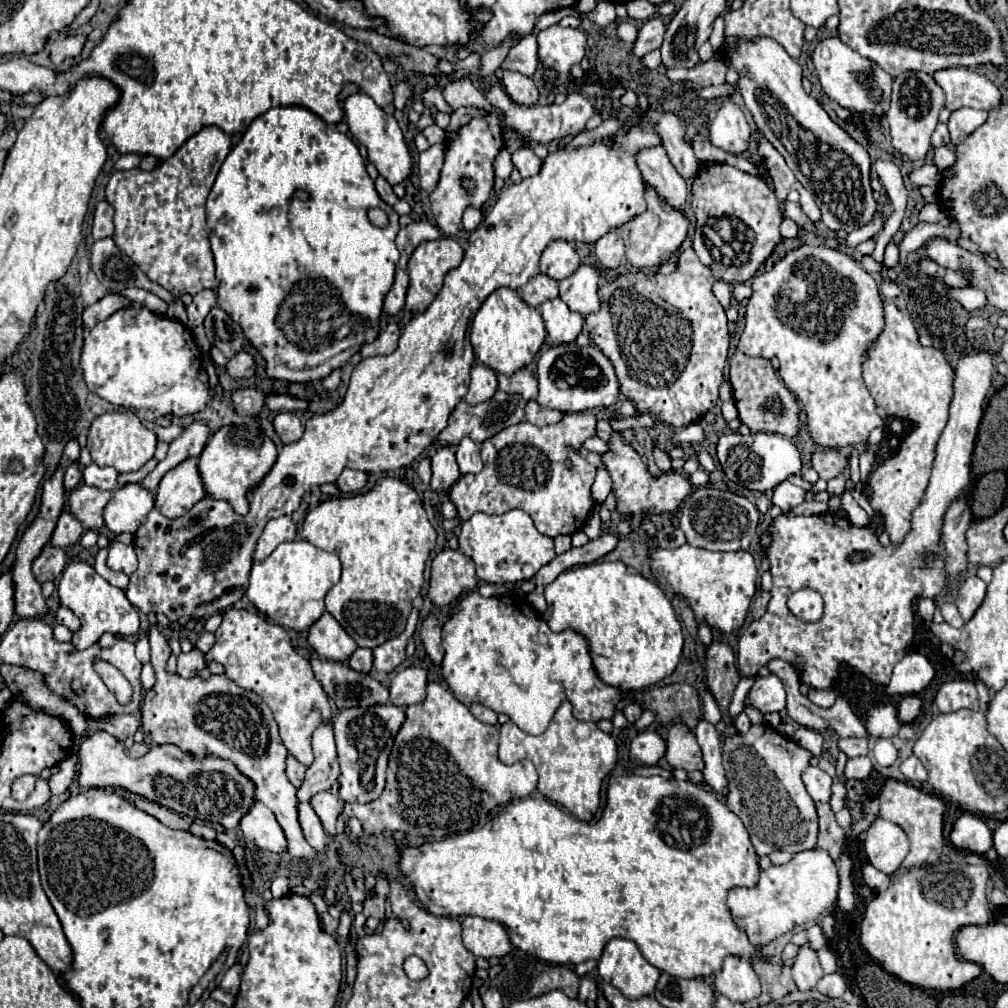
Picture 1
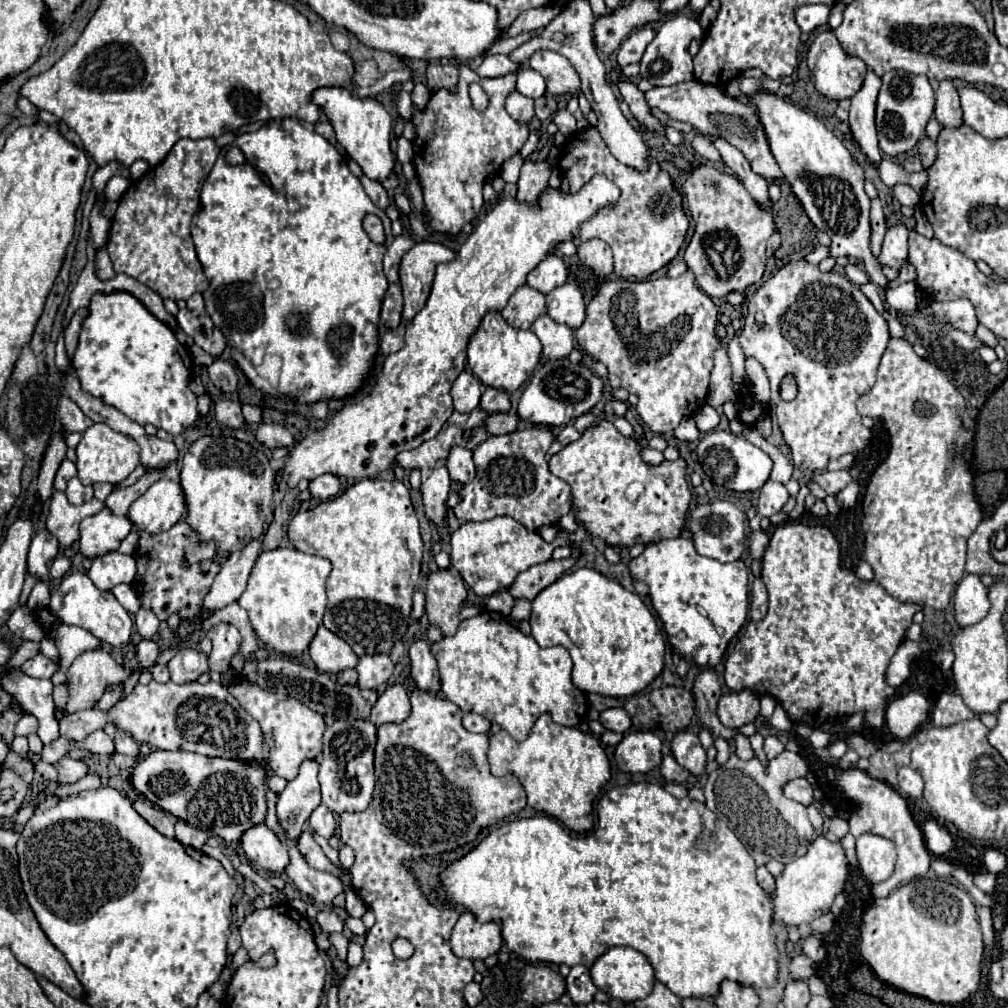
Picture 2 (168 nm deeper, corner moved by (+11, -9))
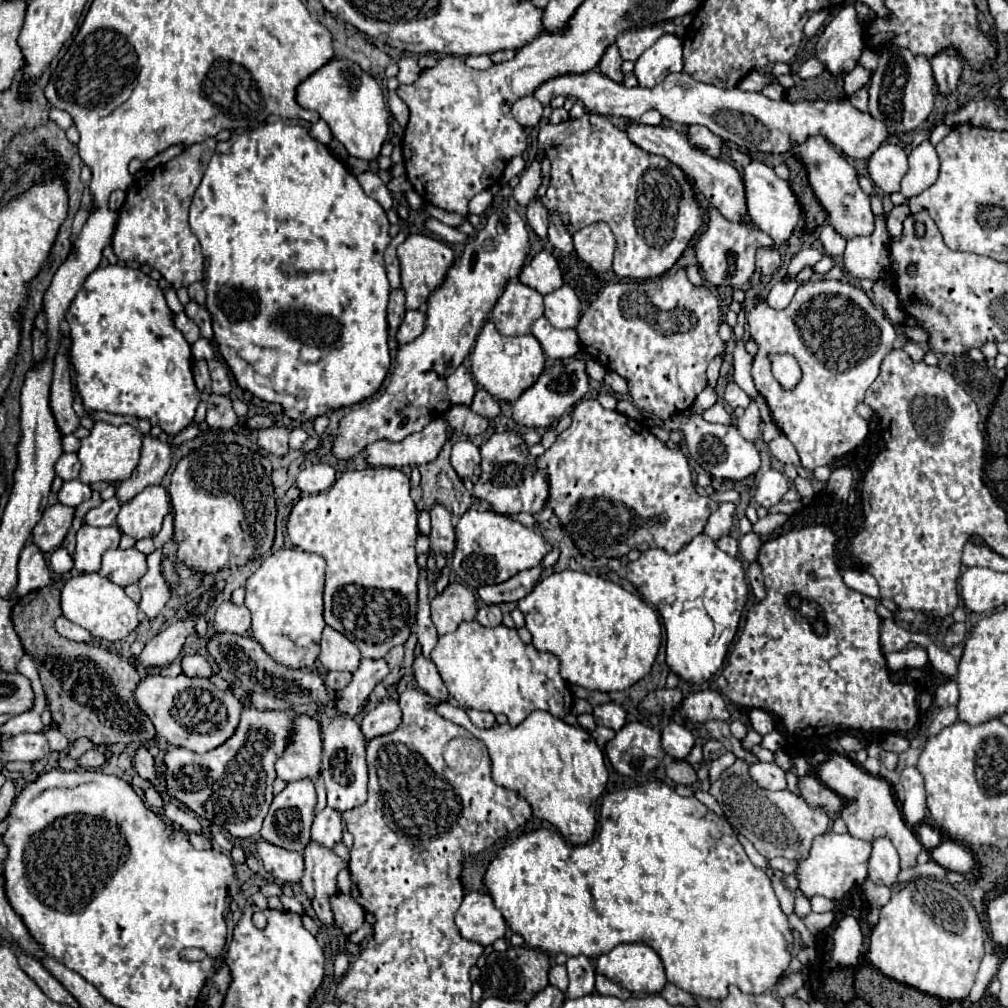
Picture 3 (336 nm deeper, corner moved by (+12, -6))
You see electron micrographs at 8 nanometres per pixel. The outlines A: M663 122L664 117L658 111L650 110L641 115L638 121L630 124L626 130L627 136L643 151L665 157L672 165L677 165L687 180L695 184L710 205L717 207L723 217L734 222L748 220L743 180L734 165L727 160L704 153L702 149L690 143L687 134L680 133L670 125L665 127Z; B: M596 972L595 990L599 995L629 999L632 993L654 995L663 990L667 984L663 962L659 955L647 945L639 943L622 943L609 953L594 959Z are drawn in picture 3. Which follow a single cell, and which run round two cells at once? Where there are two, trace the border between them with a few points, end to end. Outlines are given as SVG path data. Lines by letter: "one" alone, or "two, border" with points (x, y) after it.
A: two, border (637, 122), (652, 125), (663, 124)
B: two, border (596, 974), (599, 973), (607, 976), (631, 993)

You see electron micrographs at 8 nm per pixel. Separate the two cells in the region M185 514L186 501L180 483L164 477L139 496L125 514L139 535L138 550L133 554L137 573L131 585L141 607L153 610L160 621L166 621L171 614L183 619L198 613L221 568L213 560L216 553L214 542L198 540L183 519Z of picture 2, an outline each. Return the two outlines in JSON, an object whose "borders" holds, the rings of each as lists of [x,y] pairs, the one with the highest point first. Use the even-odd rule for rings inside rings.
{"borders":[[[[164,477],[135,500],[125,516],[133,529],[161,534],[170,530],[186,514],[186,501],[179,482]]],[[[184,519],[161,534],[144,531],[137,534],[139,545],[133,554],[137,573],[131,585],[141,607],[153,610],[160,621],[166,621],[171,614],[177,614],[181,619],[194,616],[201,609],[204,597],[220,572],[221,565],[213,560],[216,553],[214,542],[198,540]]]]}

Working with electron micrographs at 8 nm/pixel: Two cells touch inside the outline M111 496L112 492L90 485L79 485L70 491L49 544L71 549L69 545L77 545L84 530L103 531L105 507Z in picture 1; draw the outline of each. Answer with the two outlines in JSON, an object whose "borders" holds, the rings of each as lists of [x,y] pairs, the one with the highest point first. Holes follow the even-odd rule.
{"borders":[[[[79,485],[67,495],[66,507],[83,523],[85,530],[101,532],[105,529],[104,512],[111,496],[112,492],[99,487]]],[[[65,506],[63,512],[60,513],[57,526],[55,526],[55,531],[51,540],[49,540],[49,544],[53,545],[53,547],[71,549],[69,545],[73,545],[73,543],[77,545],[84,530],[83,523]]]]}

